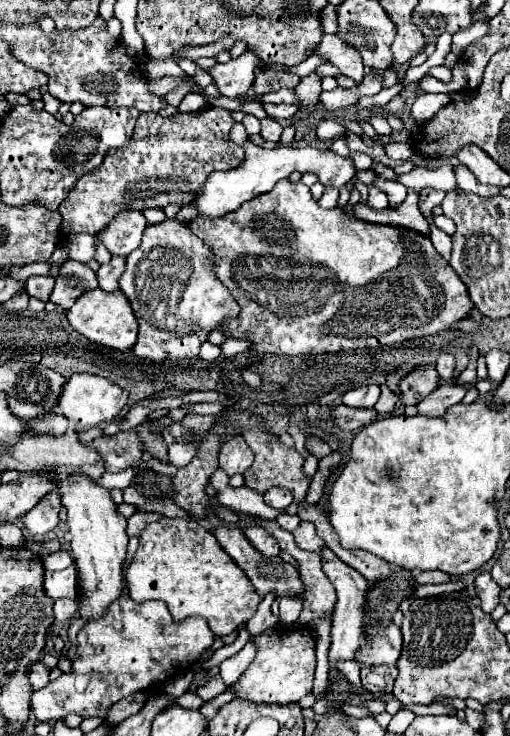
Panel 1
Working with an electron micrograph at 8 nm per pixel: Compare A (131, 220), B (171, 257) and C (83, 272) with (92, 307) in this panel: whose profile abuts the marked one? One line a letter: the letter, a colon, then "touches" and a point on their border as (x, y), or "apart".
A: apart
B: touches (134, 315)
C: touches (80, 295)

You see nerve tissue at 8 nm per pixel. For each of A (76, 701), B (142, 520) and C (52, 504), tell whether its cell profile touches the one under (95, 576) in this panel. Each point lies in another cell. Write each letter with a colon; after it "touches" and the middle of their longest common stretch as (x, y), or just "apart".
A: touches (107, 610)
B: touches (126, 529)
C: touches (60, 498)

